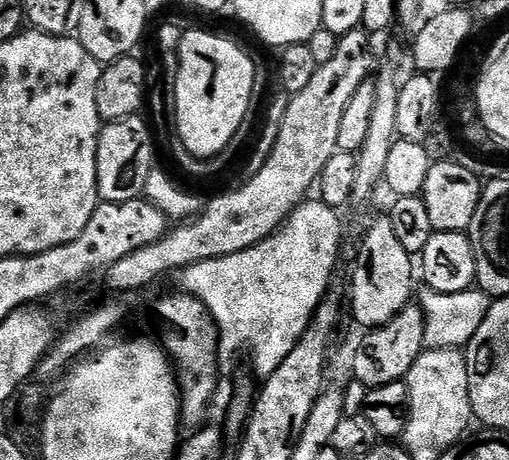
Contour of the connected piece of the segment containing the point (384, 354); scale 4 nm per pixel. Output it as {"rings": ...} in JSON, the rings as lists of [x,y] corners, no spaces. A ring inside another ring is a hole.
{"rings":[[[410,303],[394,320],[377,329],[369,329],[363,334],[360,346],[352,353],[351,376],[367,390],[386,387],[386,383],[404,381],[410,367],[424,352],[425,323],[423,311],[417,304]]]}

